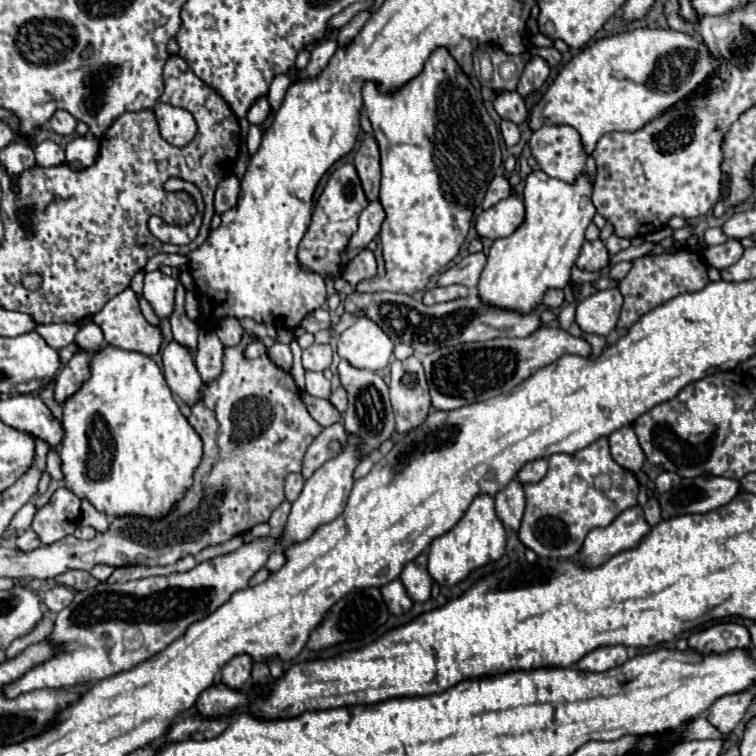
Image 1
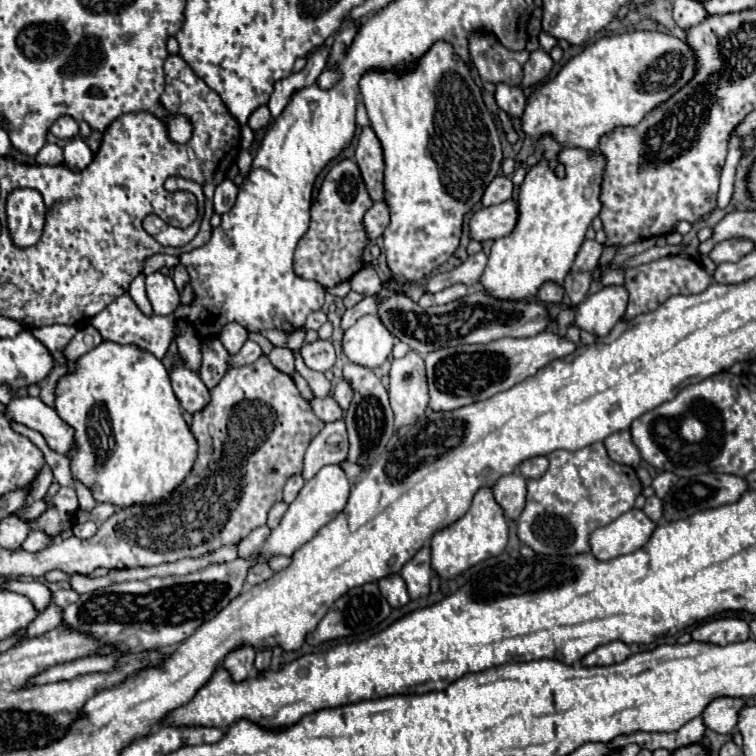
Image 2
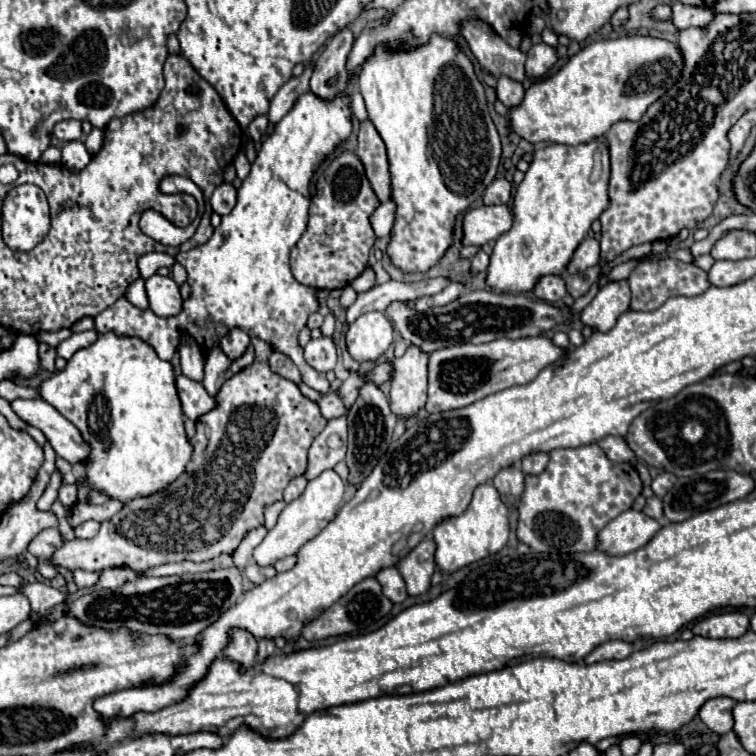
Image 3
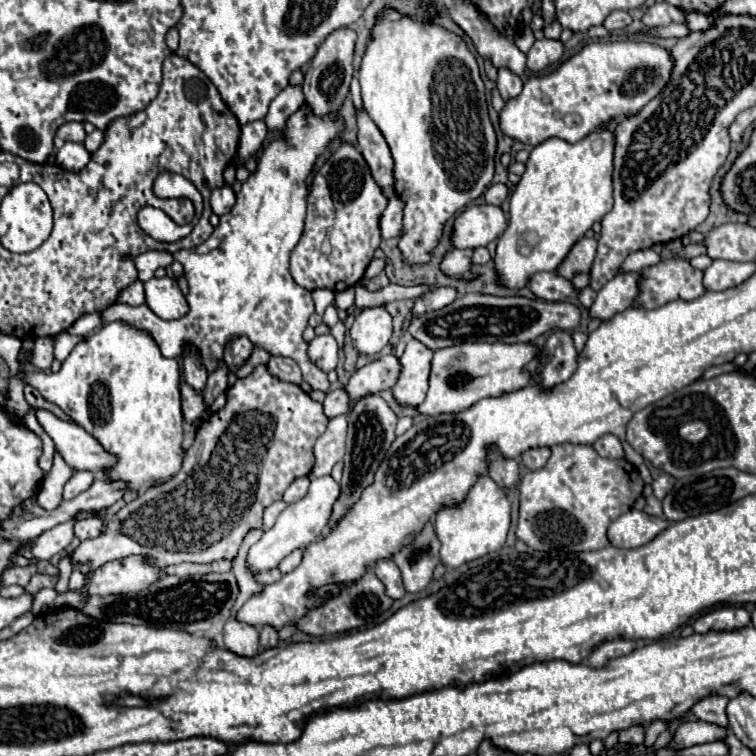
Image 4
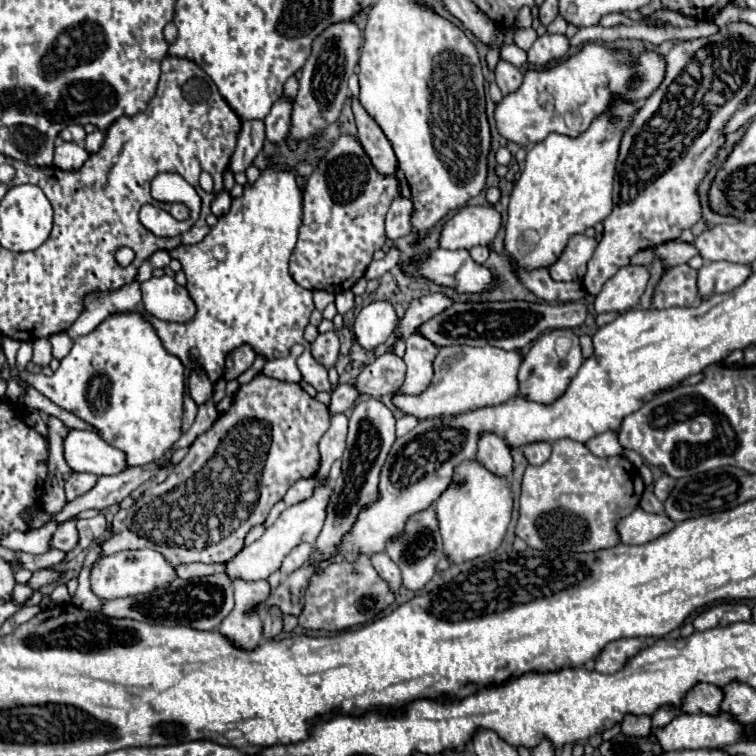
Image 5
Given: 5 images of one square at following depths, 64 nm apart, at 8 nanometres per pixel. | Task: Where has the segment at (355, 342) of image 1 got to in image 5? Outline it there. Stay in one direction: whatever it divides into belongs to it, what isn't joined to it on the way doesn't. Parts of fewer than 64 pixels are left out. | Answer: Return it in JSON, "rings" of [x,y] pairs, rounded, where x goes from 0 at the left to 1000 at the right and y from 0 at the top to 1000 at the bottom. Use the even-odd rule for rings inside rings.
{"rings":[[[500,397],[500,399],[489,399],[474,413],[468,423],[468,442],[474,455],[489,463],[508,455],[513,444],[521,439],[524,429],[526,429],[526,418],[519,399]]]}

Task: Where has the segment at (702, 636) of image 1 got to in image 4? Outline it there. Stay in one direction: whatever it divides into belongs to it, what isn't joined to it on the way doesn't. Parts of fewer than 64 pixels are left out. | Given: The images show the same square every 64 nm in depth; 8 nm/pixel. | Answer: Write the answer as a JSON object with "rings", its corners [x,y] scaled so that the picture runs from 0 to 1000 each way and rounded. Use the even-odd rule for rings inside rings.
{"rings":[[[955,802],[929,812],[915,828],[918,836],[939,836],[939,833],[968,833],[984,831],[992,825],[992,810],[981,802]]]}

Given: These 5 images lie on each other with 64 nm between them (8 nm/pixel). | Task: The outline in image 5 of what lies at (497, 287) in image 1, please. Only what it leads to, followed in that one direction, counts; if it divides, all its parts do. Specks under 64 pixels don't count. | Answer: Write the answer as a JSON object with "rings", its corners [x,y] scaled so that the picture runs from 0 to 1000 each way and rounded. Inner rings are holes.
{"rings":[[[812,127],[810,138],[783,159],[775,175],[765,177],[762,183],[730,175],[722,185],[706,190],[706,196],[698,198],[690,230],[675,257],[667,315],[669,339],[672,333],[677,333],[677,339],[683,339],[688,349],[698,349],[698,354],[725,354],[725,349],[730,349],[730,344],[735,344],[735,339],[741,339],[741,333],[746,331],[751,312],[759,312],[762,307],[770,310],[775,302],[796,294],[810,280],[810,241],[815,230],[817,196],[825,175],[836,167],[841,148],[844,138]]]}

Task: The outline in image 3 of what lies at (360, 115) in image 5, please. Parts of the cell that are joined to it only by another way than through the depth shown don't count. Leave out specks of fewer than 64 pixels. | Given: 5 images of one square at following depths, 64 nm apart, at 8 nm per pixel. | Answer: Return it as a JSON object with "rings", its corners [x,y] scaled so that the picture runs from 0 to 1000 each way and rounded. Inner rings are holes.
{"rings":[[[489,159],[476,161],[476,175],[474,175],[474,198],[471,204],[476,206],[484,233],[497,254],[497,259],[511,267],[519,262],[516,257],[516,225],[513,225],[513,206],[511,206],[511,193],[508,185],[503,183],[500,172]]]}

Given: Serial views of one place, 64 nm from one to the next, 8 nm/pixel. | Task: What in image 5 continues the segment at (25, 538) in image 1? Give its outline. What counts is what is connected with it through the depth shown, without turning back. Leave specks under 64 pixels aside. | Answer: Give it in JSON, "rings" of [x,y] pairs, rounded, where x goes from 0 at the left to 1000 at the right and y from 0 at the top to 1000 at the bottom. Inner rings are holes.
{"rings":[[[90,688],[85,690],[74,706],[69,709],[69,725],[77,725],[77,728],[85,728],[85,730],[93,730],[103,722],[103,701],[101,701],[101,690],[98,688]]]}

